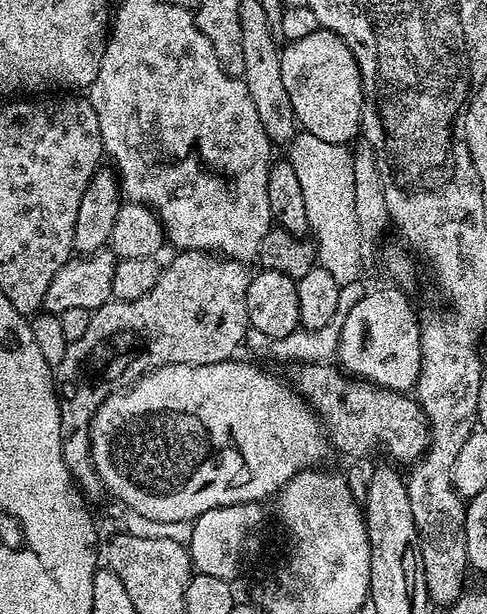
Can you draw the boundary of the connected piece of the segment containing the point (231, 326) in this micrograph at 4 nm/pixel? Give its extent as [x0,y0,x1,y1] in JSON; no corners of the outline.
[54,251,252,497]

